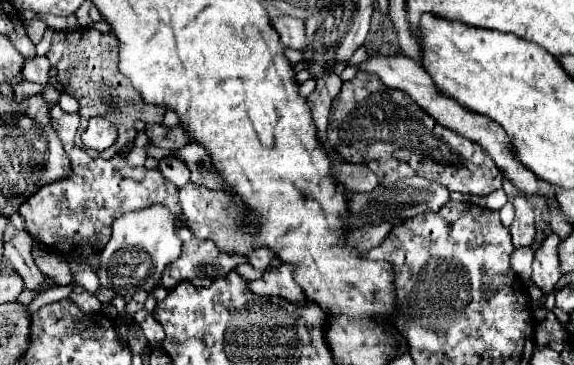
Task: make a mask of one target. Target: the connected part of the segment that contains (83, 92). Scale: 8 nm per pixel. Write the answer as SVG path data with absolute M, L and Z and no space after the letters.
M79 28L65 34L55 32L47 58L59 70L59 80L65 86L65 92L79 100L79 114L83 120L89 120L91 116L101 116L117 126L117 148L137 136L137 120L149 120L149 116L155 112L153 106L141 100L141 94L131 86L131 82L121 76L117 68L117 38L113 34L105 36L95 28Z

